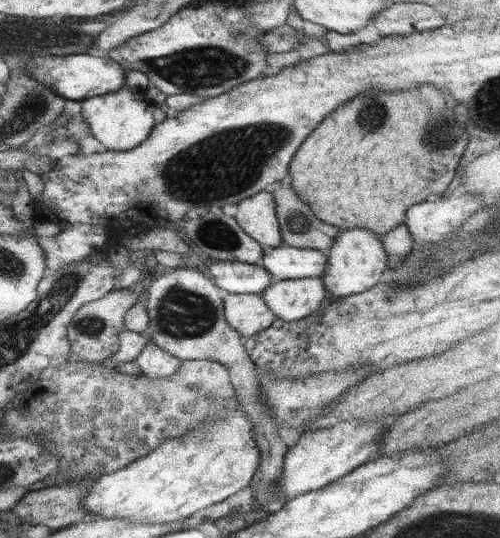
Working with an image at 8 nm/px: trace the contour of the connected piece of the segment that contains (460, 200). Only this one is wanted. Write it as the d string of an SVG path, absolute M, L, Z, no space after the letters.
M459 191L446 198L430 198L411 205L406 209L403 223L408 226L413 244L428 244L430 246L430 243L448 241L456 228L460 227L460 224L480 207L478 195Z

